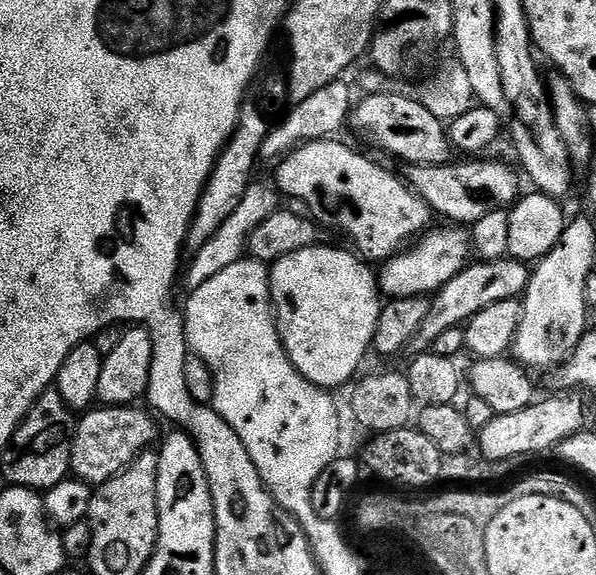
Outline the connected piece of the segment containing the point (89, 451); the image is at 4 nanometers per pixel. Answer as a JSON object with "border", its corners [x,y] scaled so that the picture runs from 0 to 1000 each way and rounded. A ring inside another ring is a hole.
{"border":[[[159,706],[138,718],[119,770],[117,826],[164,845],[206,821],[237,788],[248,784],[258,774],[253,770],[268,763],[267,744],[260,739],[262,725],[237,711],[233,706]]]}

